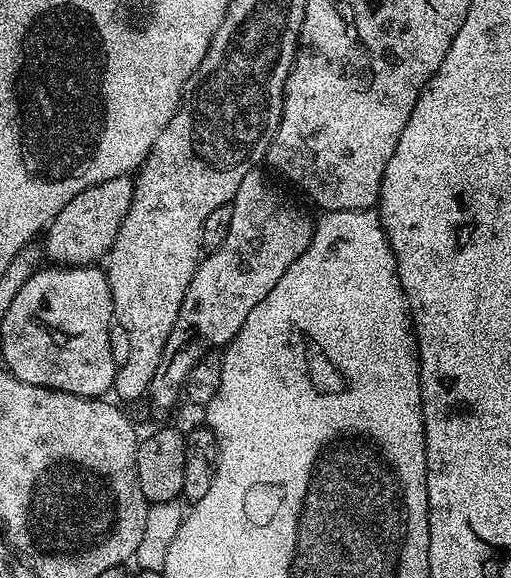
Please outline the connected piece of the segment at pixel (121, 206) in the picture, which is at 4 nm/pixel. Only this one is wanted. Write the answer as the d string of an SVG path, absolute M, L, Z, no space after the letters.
M130 177L105 180L101 184L93 184L93 188L85 188L57 212L45 231L45 258L48 263L57 266L93 266L102 263L108 257L117 240L117 232L121 232L121 224L133 204L135 183Z

